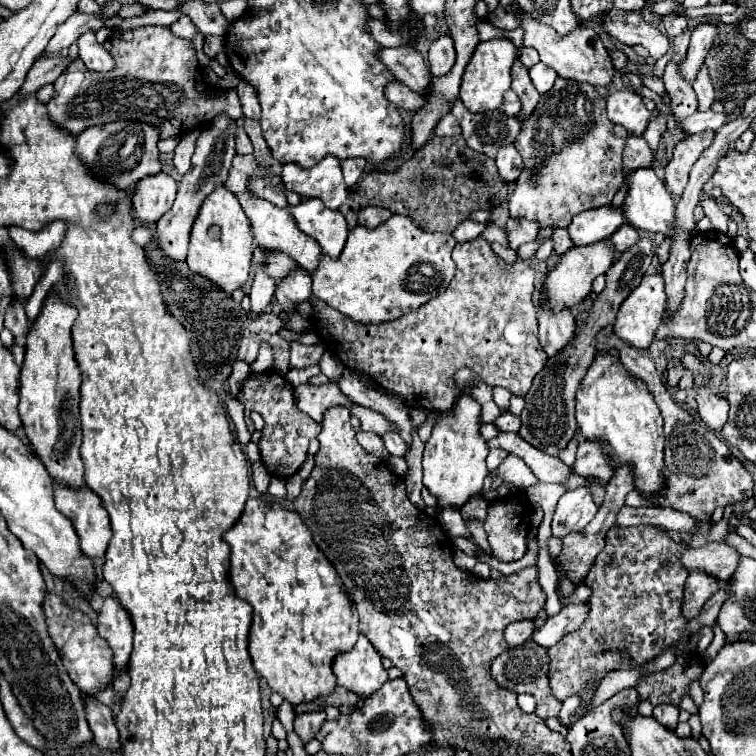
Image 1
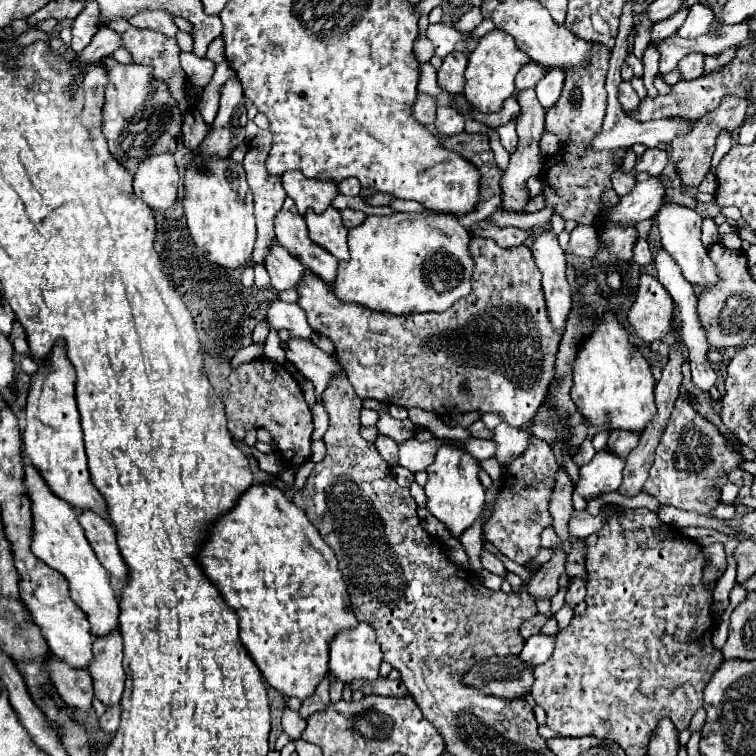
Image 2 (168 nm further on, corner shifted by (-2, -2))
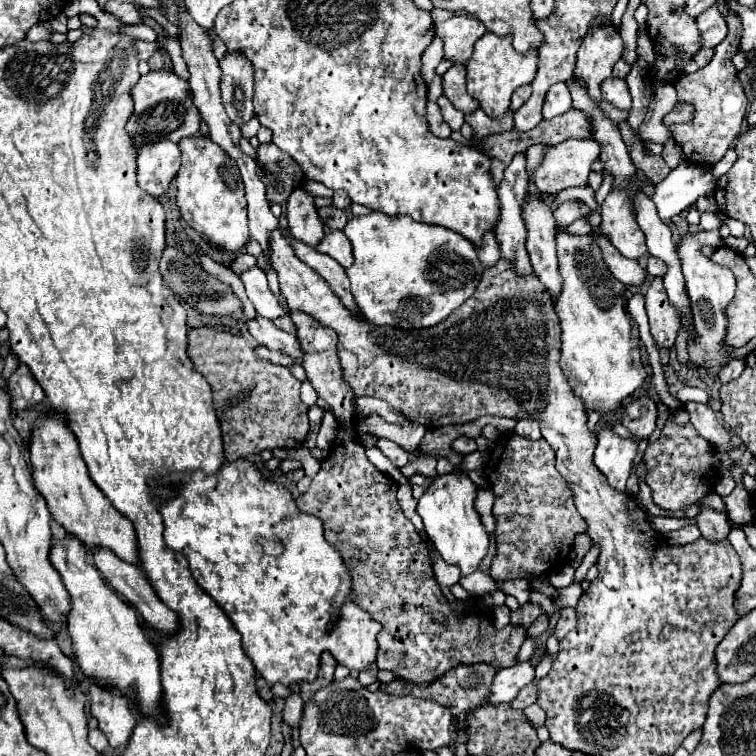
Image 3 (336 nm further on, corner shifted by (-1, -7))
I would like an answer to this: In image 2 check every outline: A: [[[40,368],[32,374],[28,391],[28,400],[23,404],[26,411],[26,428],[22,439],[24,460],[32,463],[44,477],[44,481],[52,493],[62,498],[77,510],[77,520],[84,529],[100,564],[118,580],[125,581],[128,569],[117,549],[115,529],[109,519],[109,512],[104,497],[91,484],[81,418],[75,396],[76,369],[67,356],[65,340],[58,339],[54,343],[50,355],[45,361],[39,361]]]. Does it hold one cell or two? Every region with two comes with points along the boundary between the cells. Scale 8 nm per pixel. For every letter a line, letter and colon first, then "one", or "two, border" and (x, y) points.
A: two, border (78, 512), (81, 509), (90, 509), (108, 519)

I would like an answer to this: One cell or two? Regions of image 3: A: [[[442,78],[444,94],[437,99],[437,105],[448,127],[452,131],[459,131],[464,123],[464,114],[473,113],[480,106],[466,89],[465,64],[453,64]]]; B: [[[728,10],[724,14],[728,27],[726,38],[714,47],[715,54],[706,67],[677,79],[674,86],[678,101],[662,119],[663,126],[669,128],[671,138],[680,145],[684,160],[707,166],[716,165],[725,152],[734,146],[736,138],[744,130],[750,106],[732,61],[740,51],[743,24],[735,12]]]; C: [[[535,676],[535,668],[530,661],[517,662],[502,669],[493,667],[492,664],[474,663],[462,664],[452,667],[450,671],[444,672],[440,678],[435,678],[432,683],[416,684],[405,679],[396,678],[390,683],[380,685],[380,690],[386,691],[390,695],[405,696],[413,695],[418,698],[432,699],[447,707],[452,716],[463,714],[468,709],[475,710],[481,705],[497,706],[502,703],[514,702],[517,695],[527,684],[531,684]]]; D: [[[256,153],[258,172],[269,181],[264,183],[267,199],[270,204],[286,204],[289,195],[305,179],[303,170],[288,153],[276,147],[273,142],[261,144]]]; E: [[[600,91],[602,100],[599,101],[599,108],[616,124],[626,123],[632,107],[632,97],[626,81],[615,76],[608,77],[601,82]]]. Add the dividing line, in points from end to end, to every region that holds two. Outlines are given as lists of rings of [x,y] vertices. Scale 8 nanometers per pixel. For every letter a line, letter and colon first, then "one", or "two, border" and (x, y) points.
A: two, border (444, 93), (453, 104), (464, 113)
B: two, border (678, 100), (690, 102), (694, 106), (693, 117), (689, 123), (680, 123), (668, 127)
C: two, border (498, 669), (491, 681), (487, 695), (488, 703)
D: one
E: two, border (601, 100), (609, 102), (620, 109), (629, 110)

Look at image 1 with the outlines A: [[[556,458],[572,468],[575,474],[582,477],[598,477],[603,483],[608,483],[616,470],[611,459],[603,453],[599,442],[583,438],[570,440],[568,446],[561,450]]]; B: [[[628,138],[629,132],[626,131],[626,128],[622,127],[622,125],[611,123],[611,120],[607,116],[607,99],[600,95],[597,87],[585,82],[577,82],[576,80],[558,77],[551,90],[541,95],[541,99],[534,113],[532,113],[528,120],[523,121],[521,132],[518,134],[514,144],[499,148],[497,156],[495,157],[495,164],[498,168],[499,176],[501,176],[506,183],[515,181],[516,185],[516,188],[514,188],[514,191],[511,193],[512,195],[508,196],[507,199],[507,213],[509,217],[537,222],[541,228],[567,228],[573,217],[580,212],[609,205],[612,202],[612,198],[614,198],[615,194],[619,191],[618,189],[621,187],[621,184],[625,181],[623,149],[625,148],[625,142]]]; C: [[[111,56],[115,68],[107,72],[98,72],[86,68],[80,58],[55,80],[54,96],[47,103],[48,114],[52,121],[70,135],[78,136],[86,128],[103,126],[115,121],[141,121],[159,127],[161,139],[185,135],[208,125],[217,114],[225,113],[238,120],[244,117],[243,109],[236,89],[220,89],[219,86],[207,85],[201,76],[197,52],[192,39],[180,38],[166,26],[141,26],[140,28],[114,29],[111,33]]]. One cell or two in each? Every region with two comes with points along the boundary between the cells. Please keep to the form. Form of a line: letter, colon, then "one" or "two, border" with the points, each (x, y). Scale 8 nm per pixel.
A: two, border (579, 438), (575, 453), (572, 468)
B: two, border (513, 144), (522, 159), (522, 170), (515, 181)
C: one

